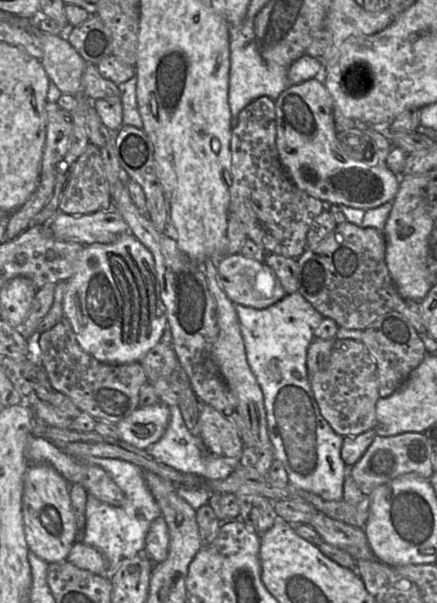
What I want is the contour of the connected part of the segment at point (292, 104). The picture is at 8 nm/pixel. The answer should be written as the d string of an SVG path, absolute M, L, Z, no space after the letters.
M310 79L289 86L275 100L275 110L279 159L288 177L299 189L323 203L364 211L395 199L400 176L393 174L386 164L392 143L383 132L354 120L355 128L365 136L361 138L371 141L373 153L366 161L350 158L337 139L333 99L323 82Z

